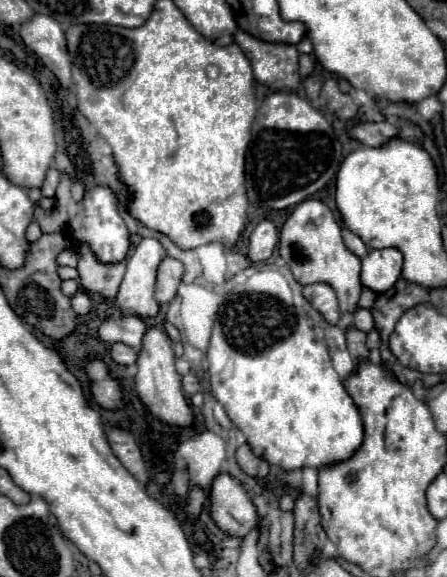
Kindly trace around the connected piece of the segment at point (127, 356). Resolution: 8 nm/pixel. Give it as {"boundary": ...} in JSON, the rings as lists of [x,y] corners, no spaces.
{"boundary":[[[113,344],[111,346],[111,358],[115,364],[119,366],[131,366],[137,362],[137,350],[133,350],[131,346],[125,346],[125,344]]]}

